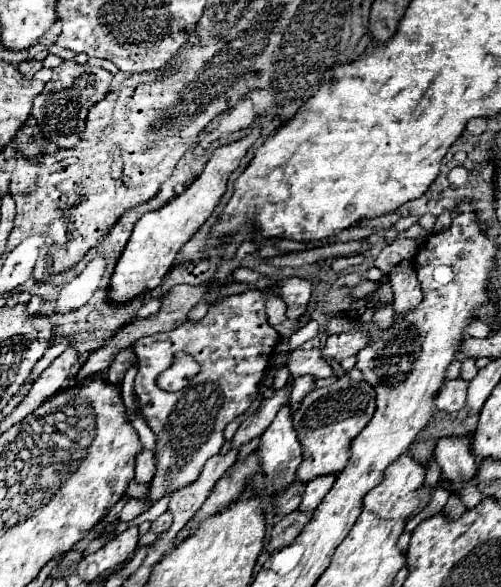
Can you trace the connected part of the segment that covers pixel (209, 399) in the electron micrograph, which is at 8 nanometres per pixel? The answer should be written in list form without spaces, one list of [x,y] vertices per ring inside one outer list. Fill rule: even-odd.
[[[246,291],[214,303],[198,323],[188,321],[172,331],[144,337],[134,345],[138,357],[134,387],[140,411],[156,435],[156,475],[144,497],[148,505],[192,485],[200,477],[204,463],[224,445],[224,427],[254,403],[276,343],[278,333],[266,317],[266,297],[260,291]],[[176,351],[198,359],[202,371],[190,379],[188,387],[168,393],[156,385],[156,377],[170,367],[170,357]]]

